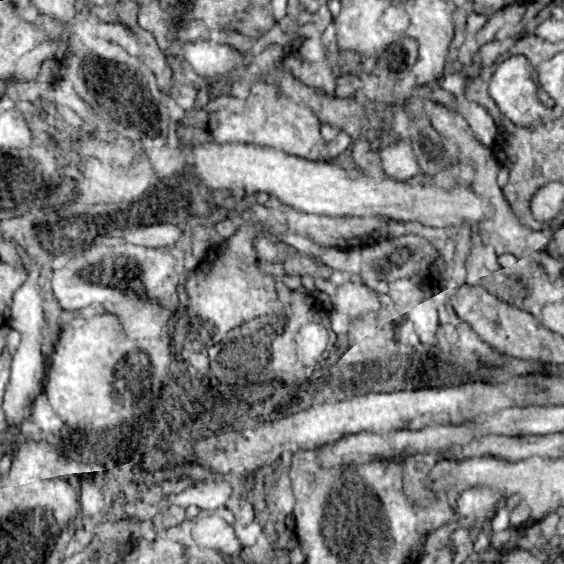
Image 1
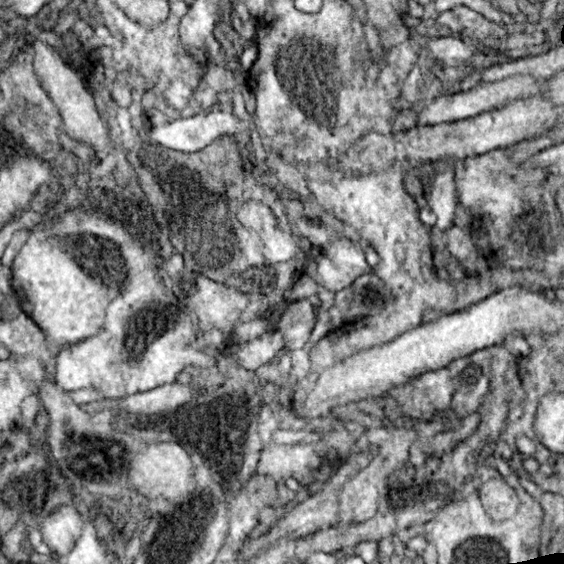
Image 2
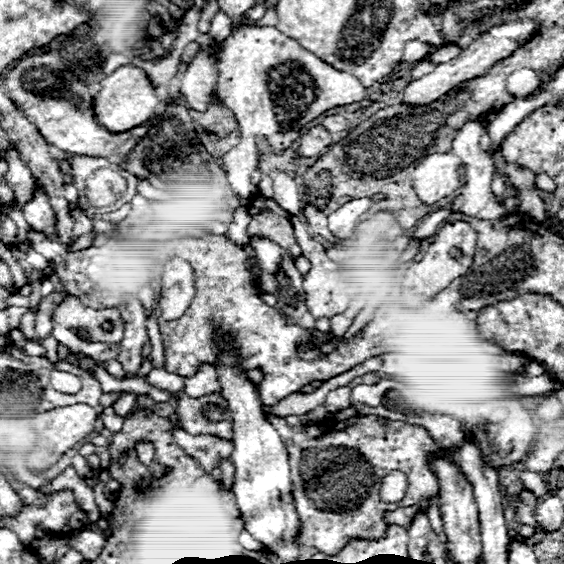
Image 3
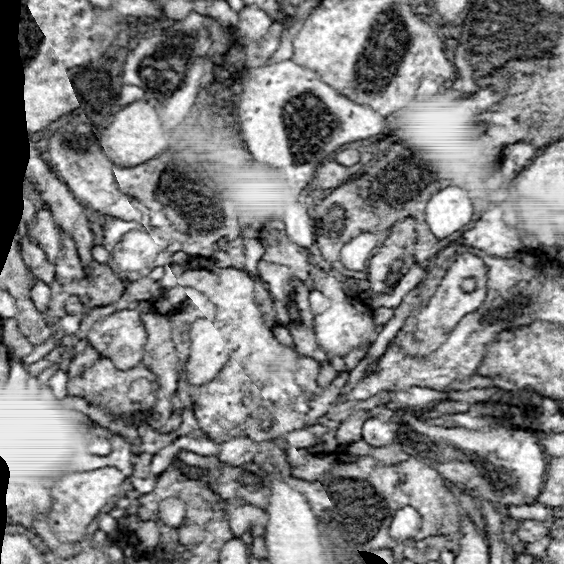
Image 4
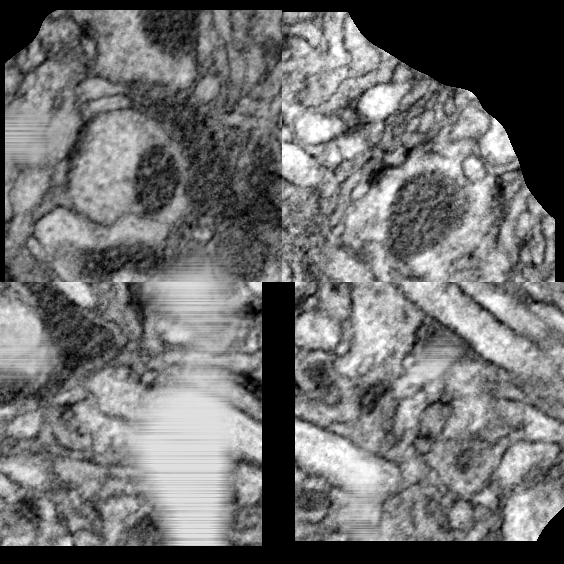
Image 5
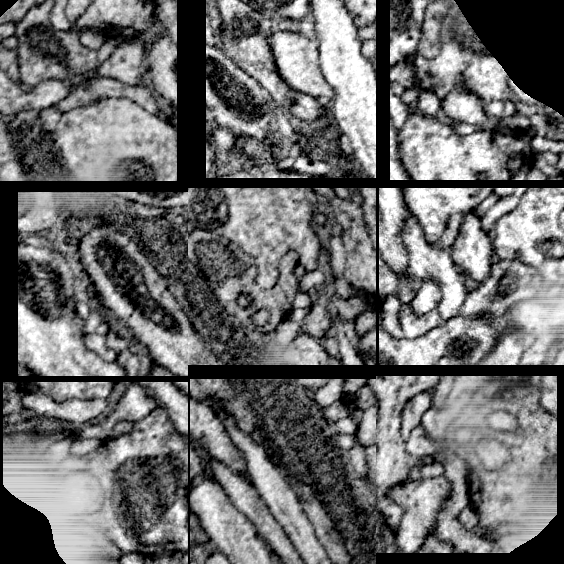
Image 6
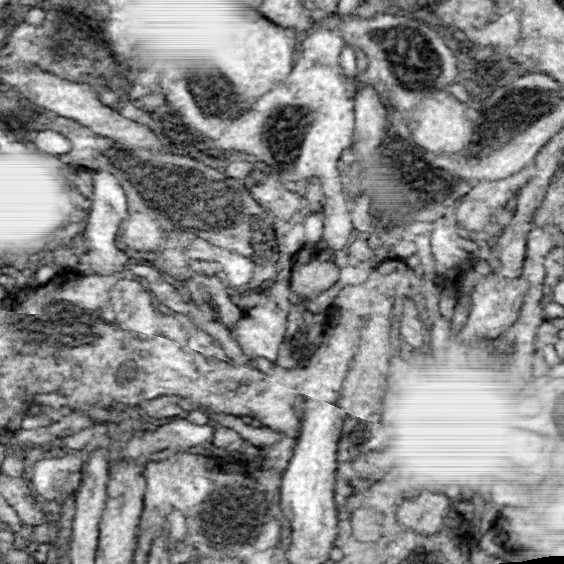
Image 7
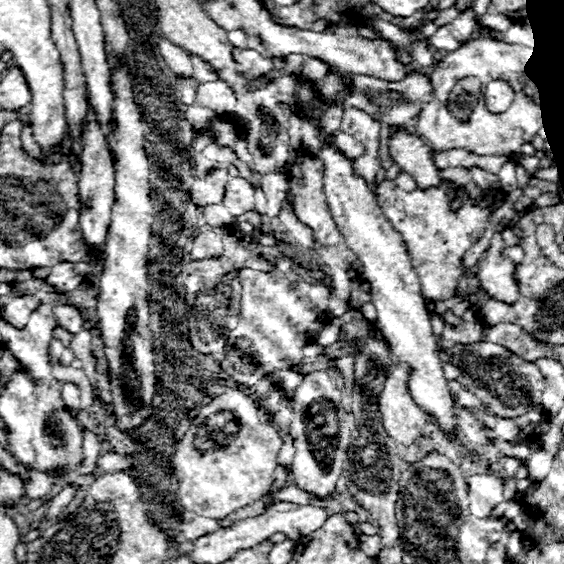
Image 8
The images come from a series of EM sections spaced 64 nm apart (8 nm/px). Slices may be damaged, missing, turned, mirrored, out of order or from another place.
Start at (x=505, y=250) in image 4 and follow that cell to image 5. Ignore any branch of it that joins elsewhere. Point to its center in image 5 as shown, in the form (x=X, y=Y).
(x=296, y=166)

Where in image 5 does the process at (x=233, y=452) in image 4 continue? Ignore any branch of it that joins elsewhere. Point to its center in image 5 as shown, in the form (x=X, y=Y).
(x=250, y=482)

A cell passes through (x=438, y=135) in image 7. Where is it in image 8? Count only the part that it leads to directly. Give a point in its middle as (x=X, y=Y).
(x=402, y=420)

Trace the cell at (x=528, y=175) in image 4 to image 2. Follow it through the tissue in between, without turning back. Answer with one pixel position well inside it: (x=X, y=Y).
(x=161, y=48)

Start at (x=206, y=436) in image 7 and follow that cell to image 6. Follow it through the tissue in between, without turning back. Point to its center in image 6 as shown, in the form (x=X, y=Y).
(x=373, y=430)

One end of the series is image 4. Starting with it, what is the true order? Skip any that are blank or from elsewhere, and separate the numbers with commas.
4, 3, 7, 2, 5, 1, 8, 6

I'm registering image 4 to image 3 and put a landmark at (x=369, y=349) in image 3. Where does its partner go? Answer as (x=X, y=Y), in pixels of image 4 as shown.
(x=381, y=383)

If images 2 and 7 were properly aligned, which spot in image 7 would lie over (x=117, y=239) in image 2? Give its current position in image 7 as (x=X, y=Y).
(x=200, y=115)

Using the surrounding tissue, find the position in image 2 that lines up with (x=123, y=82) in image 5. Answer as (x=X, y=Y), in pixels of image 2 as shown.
(x=6, y=223)

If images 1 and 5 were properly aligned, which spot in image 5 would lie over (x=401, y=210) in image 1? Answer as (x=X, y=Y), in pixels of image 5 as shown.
(x=306, y=433)

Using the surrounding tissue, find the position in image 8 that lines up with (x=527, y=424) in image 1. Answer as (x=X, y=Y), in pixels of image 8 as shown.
(x=82, y=19)

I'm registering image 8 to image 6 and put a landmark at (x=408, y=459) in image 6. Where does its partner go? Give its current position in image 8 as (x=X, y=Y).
(x=223, y=32)

